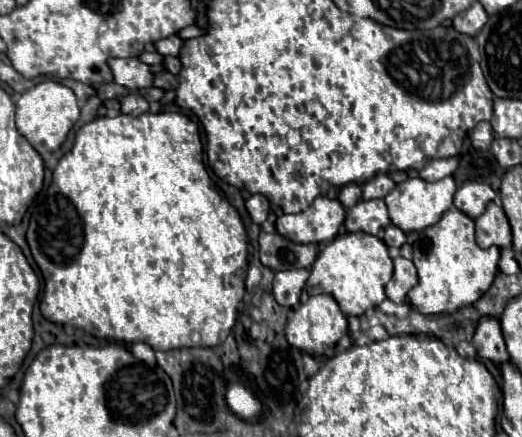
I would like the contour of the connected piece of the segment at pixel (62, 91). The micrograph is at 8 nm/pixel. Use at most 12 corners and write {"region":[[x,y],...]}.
{"region":[[54,80],[16,102],[16,128],[40,154],[60,148],[80,108]]}

